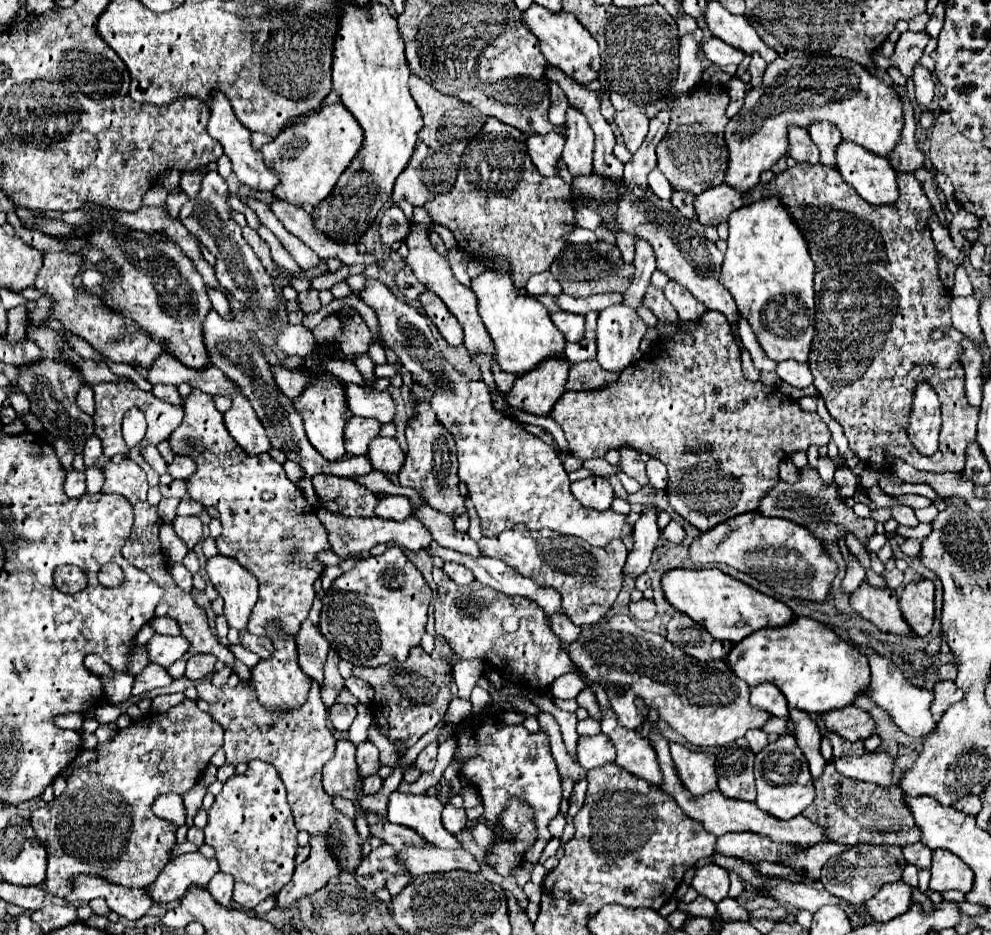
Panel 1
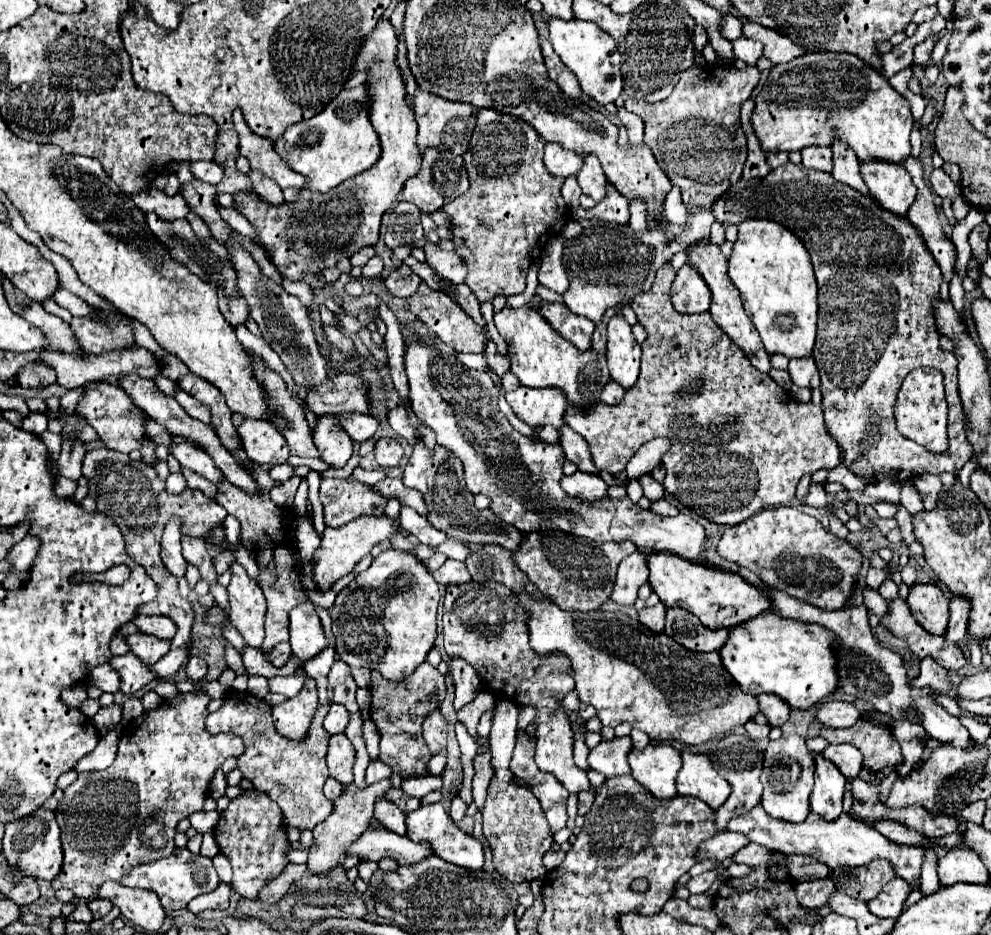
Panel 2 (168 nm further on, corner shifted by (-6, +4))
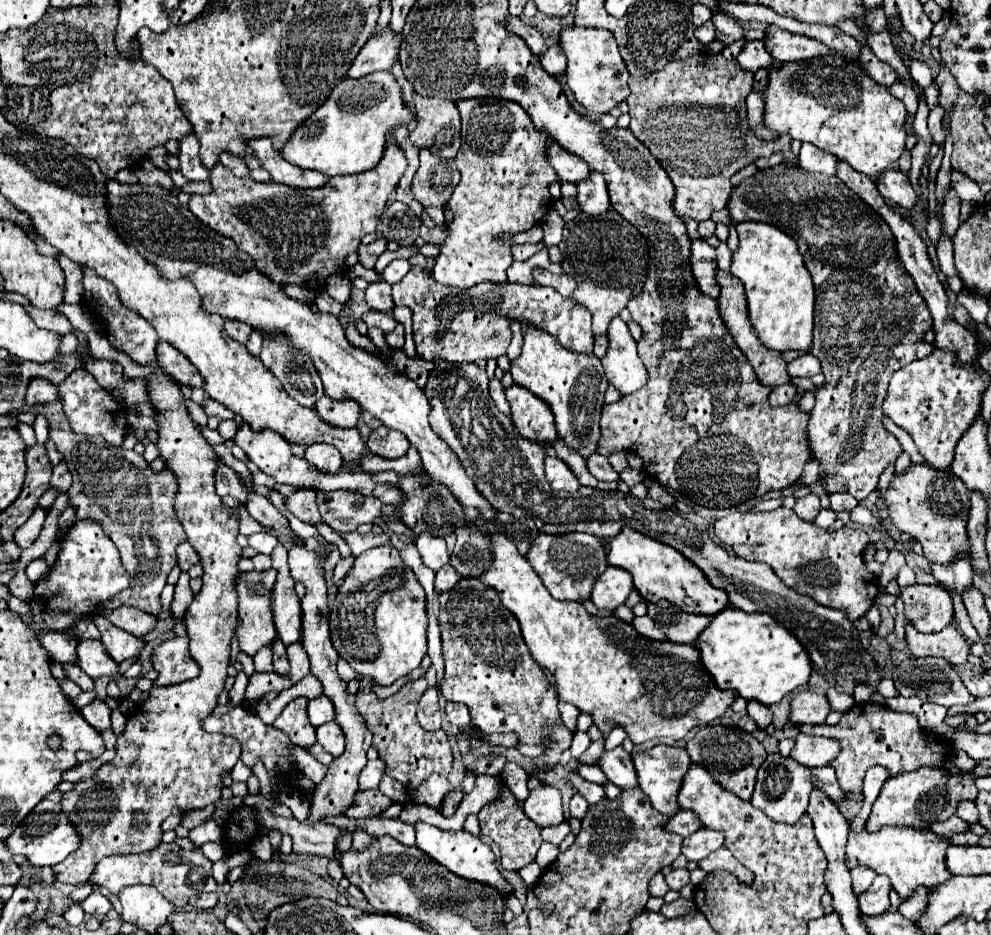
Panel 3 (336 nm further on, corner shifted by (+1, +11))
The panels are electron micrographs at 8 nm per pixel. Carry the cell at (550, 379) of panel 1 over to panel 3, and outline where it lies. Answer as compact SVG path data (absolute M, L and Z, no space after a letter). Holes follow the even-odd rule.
M511 385L507 391L507 401L511 403L511 419L519 431L519 435L529 441L551 445L557 439L555 433L555 417L545 401L531 395L531 391L521 385Z

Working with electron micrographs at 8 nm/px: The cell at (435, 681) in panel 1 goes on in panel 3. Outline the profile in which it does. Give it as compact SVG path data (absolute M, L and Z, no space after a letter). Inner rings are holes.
M361 677L361 689L357 693L357 709L363 715L369 731L373 733L373 745L377 747L379 757L387 765L385 773L397 779L407 789L407 793L413 793L433 771L447 777L451 771L453 755L446 733L443 730L429 732L421 729L415 717L417 703L427 689L427 679L421 677L409 681L405 687L401 687L395 695L387 699L377 697L373 693L373 685L375 681L371 677Z

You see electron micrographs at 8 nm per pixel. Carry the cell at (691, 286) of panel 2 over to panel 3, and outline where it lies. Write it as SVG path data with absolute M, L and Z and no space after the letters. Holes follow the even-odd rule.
M703 239L691 241L691 271L695 287L711 299L719 297L719 285L715 285L715 269L715 249Z

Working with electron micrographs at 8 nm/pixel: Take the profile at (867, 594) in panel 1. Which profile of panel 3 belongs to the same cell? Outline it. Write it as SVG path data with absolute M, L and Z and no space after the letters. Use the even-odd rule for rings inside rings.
M911 623L905 625L905 639L911 655L915 657L943 657L951 665L963 665L969 655L967 639L953 627L947 625L939 633L919 633Z

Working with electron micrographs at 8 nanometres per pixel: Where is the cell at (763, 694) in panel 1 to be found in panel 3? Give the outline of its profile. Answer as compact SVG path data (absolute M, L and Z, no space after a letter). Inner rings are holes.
M749 701L747 713L755 719L755 723L759 725L759 729L765 729L771 723L771 719L773 719L771 709L767 705L759 705L759 701Z

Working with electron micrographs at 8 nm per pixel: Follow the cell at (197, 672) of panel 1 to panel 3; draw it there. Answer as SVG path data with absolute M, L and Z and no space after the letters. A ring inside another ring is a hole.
M187 637L163 641L153 651L153 667L159 671L157 685L175 685L199 675L199 667L189 653Z

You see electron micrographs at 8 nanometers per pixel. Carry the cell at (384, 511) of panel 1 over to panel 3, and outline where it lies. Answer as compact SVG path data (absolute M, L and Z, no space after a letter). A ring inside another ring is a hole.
M421 533L417 537L415 545L417 545L417 551L419 551L423 563L427 567L431 567L433 571L437 571L449 563L449 553L447 553L443 537L435 537L431 533Z

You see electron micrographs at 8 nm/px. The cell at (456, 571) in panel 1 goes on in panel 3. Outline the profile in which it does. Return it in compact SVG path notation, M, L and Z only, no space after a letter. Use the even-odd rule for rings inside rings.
M445 565L443 569L437 571L435 589L437 589L437 591L449 591L459 579L461 579L461 575L459 575L451 565Z

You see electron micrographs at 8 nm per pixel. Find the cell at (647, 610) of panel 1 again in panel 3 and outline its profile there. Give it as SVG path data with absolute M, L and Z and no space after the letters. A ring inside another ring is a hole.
M643 615L643 617L635 617L633 619L633 623L631 623L635 629L637 629L637 633L641 633L643 637L653 637L655 641L657 639L667 639L657 627L655 627L655 621L649 617L649 615Z

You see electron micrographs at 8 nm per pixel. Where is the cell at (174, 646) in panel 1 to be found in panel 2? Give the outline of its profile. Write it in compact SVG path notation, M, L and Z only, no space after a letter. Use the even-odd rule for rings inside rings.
M132 634L132 636L126 636L126 644L130 648L132 654L136 654L142 664L154 664L158 662L162 656L166 656L168 648L170 648L170 642L166 640L160 640L160 638L154 638L154 636L148 636L148 634Z

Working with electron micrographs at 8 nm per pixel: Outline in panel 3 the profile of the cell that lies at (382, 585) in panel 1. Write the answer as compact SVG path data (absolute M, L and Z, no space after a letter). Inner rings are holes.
M375 547L355 557L343 585L331 603L331 641L361 677L369 675L377 685L391 685L419 667L427 653L427 597L415 573L401 561L395 547Z

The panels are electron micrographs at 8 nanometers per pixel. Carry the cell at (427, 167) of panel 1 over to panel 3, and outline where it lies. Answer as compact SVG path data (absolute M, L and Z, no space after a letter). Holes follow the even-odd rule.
M429 149L419 153L421 165L413 177L411 193L423 207L443 207L459 183L455 159L443 159Z

